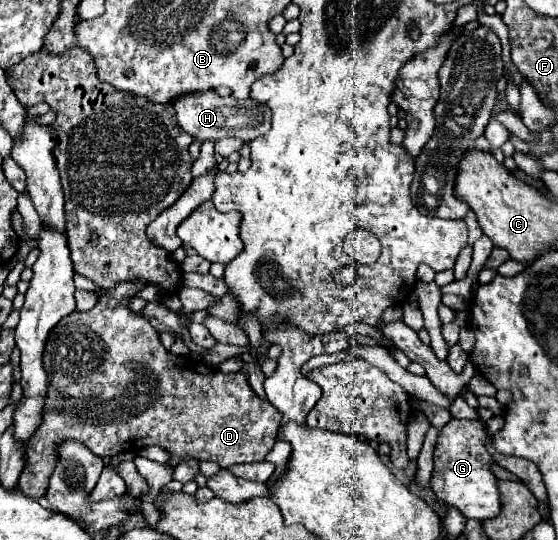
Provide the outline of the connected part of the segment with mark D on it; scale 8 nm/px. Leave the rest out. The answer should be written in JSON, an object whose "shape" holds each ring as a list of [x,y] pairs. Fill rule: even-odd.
{"shape":[[[123,282],[107,290],[89,312],[71,312],[61,320],[47,344],[43,364],[49,374],[49,392],[43,410],[43,424],[31,438],[27,466],[19,478],[19,490],[33,500],[45,496],[49,476],[55,468],[55,444],[63,438],[81,440],[97,456],[117,456],[119,452],[137,454],[143,446],[159,446],[171,452],[167,466],[175,468],[187,458],[217,462],[221,468],[245,462],[261,462],[275,444],[281,416],[275,406],[259,398],[243,372],[223,374],[191,356],[173,356],[161,342],[157,330],[141,314],[129,308],[129,300],[143,290],[143,282]]]}

